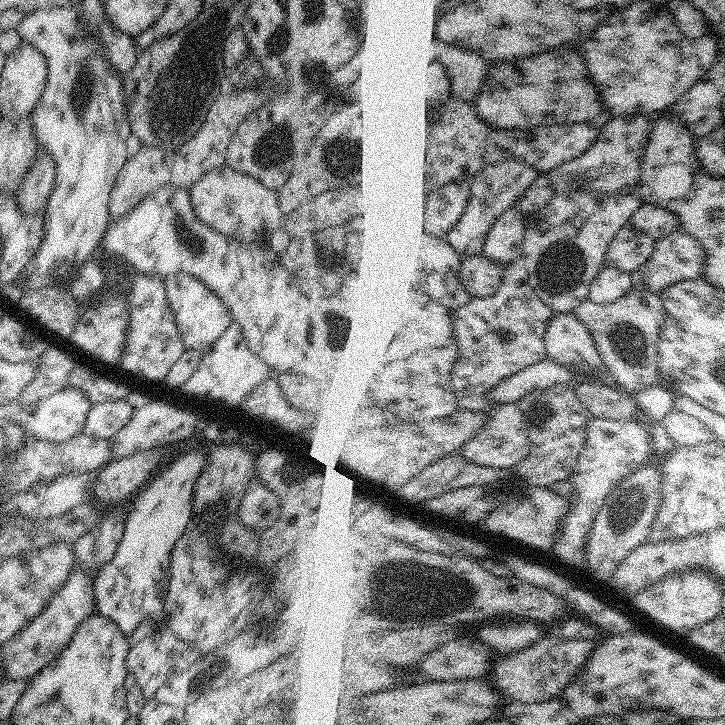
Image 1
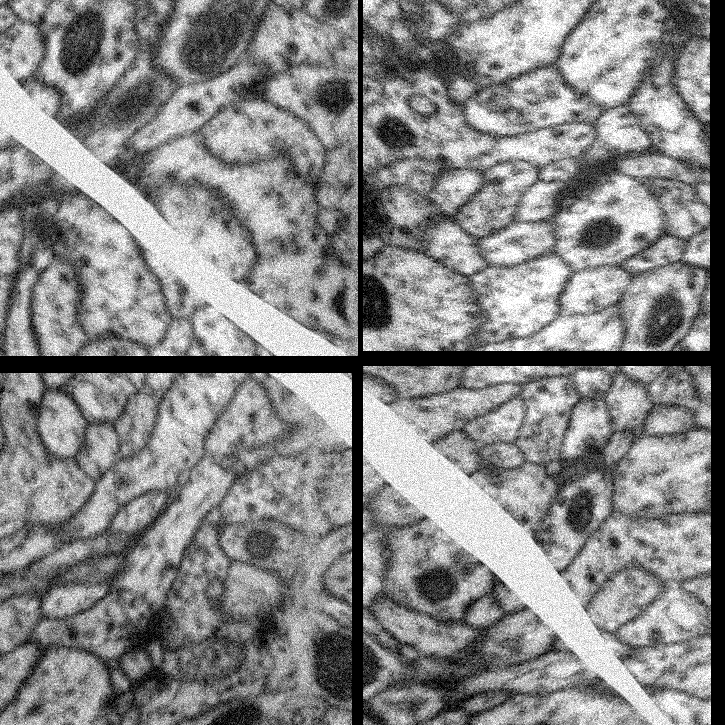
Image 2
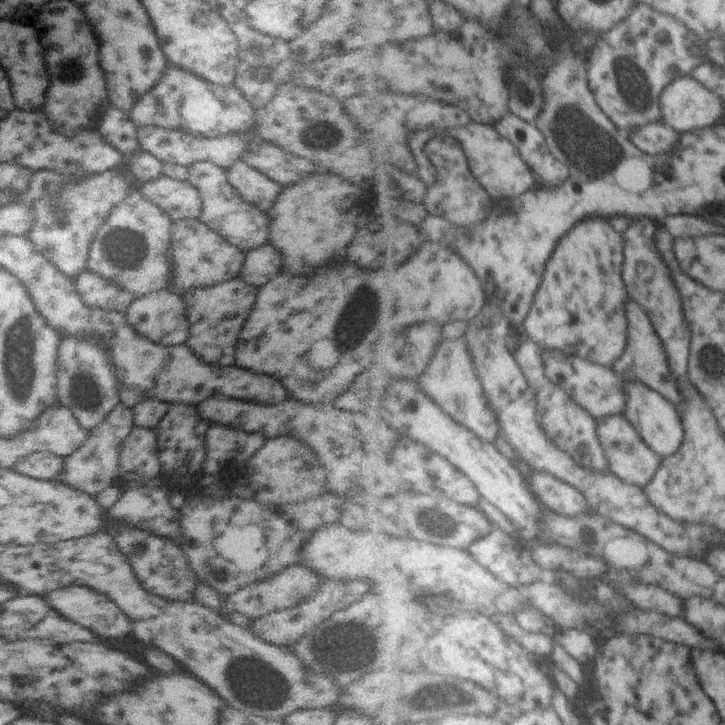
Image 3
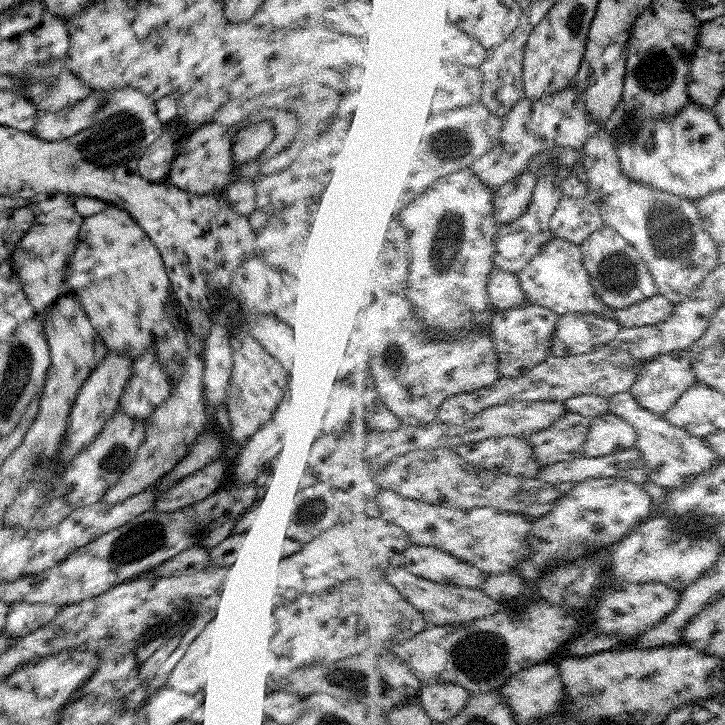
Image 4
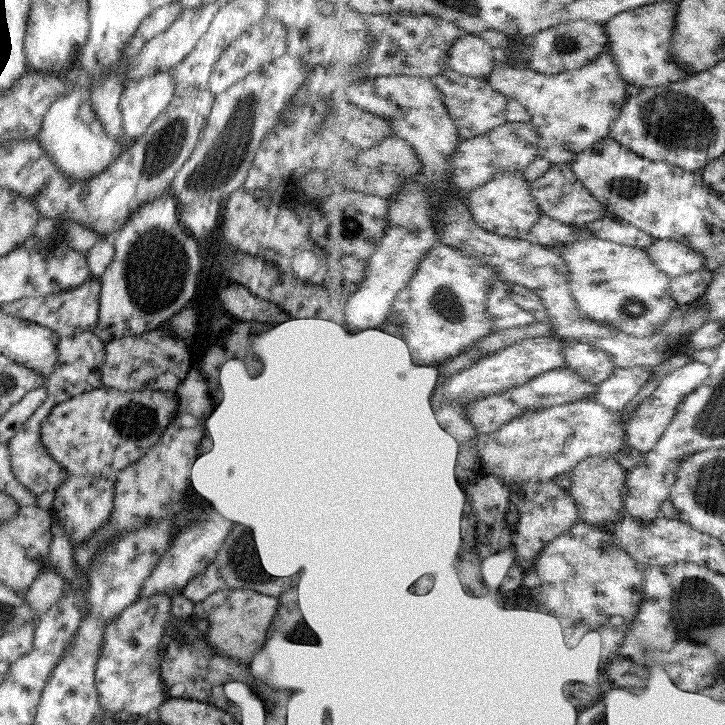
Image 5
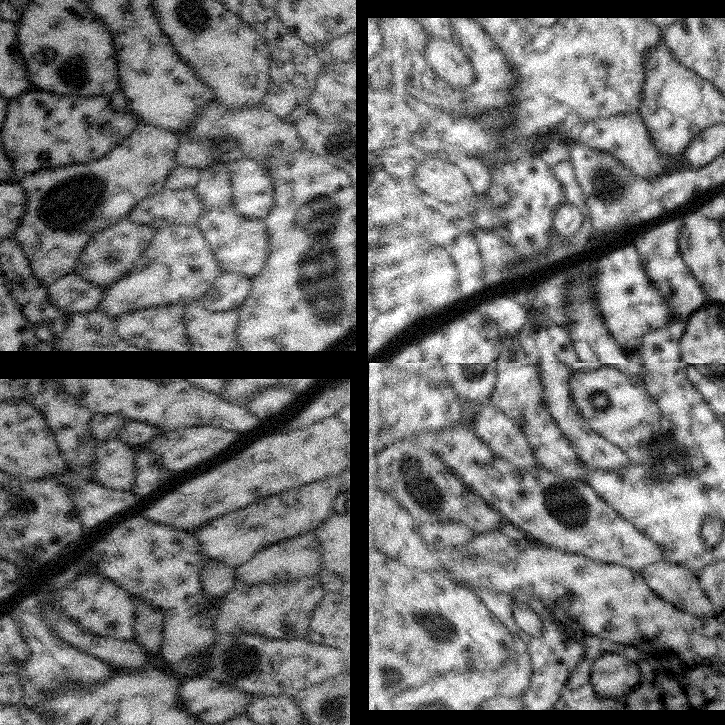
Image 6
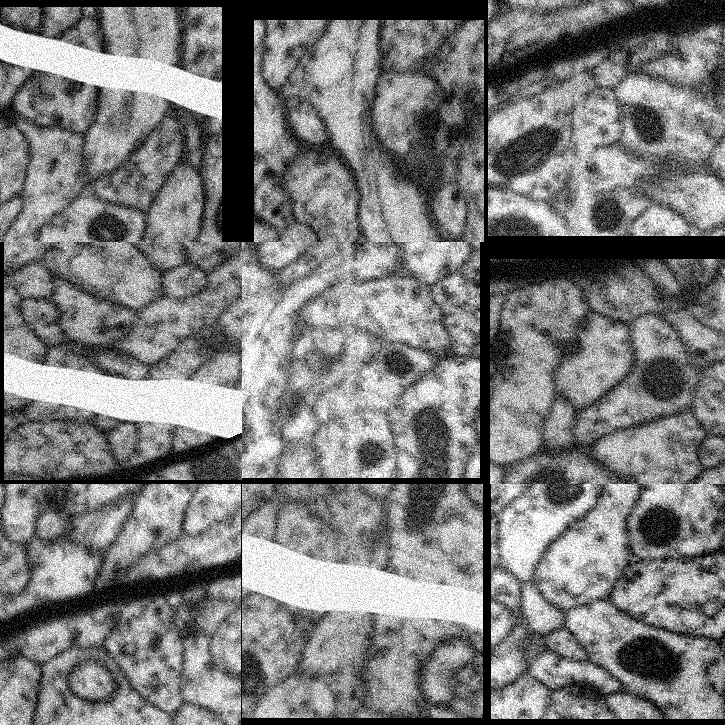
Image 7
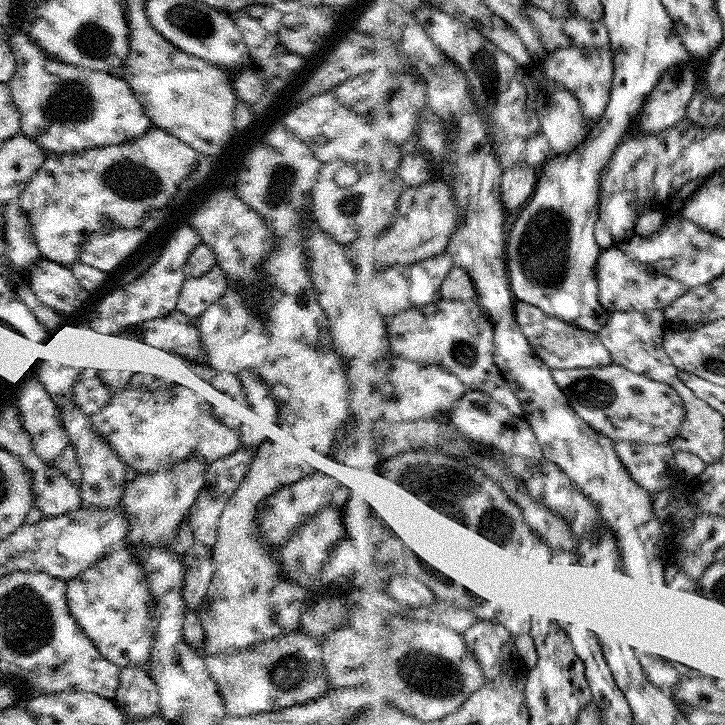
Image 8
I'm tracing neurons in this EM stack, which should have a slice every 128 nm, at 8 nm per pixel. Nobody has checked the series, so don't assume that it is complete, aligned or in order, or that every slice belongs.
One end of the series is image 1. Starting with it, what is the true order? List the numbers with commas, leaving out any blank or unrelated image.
1, 2, 3, 4, 6, 7, 8, 5

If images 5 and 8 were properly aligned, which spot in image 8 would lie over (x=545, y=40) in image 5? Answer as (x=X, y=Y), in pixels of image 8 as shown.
(x=207, y=19)

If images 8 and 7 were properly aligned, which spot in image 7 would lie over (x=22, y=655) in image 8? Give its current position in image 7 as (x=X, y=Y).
(x=679, y=406)

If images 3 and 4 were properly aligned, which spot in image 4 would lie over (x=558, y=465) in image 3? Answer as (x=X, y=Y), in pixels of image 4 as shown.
(x=176, y=469)

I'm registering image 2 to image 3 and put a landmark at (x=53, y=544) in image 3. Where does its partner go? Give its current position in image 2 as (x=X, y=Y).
(x=661, y=522)

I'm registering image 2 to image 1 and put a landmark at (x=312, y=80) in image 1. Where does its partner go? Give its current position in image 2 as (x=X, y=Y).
(x=368, y=45)

